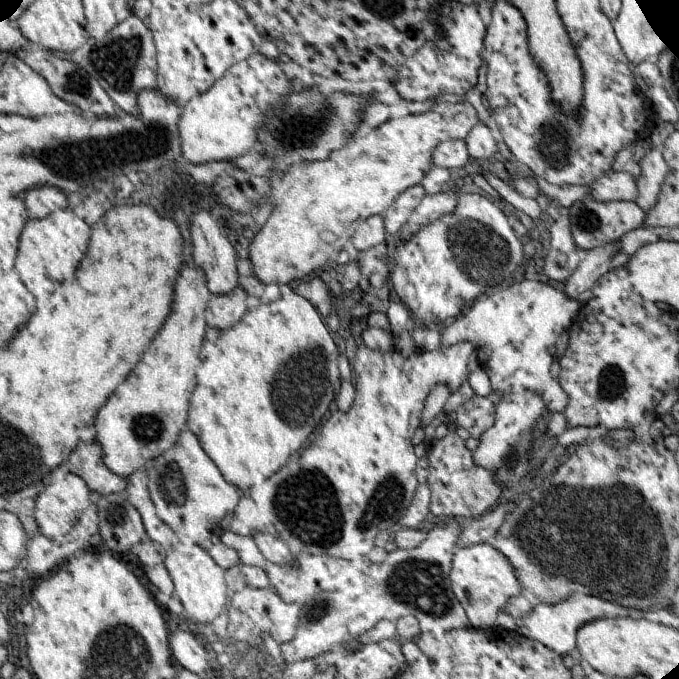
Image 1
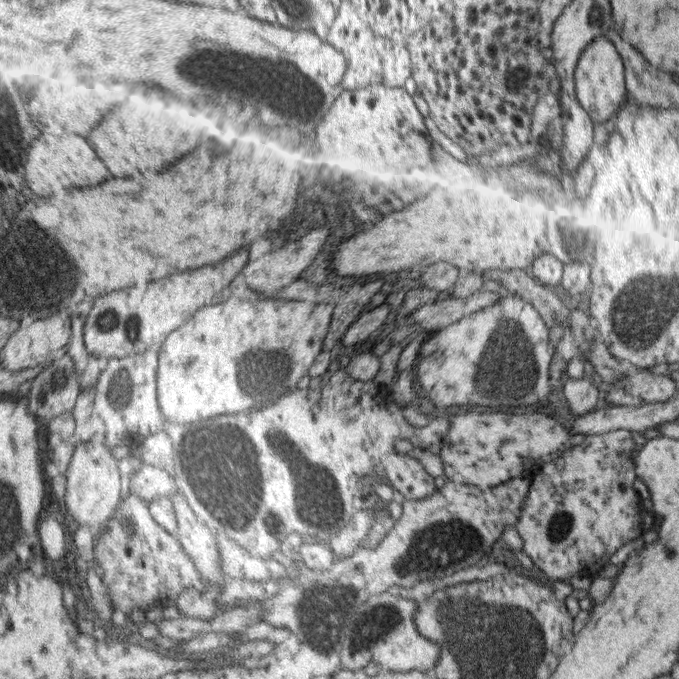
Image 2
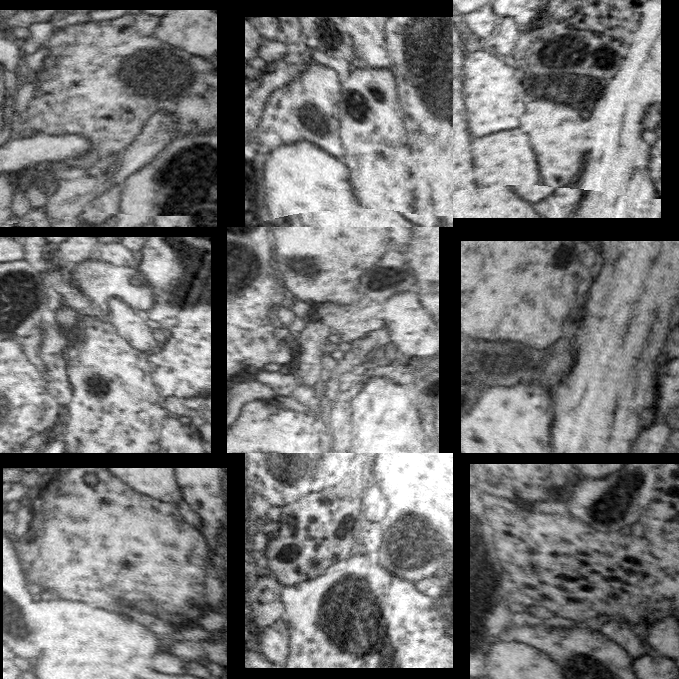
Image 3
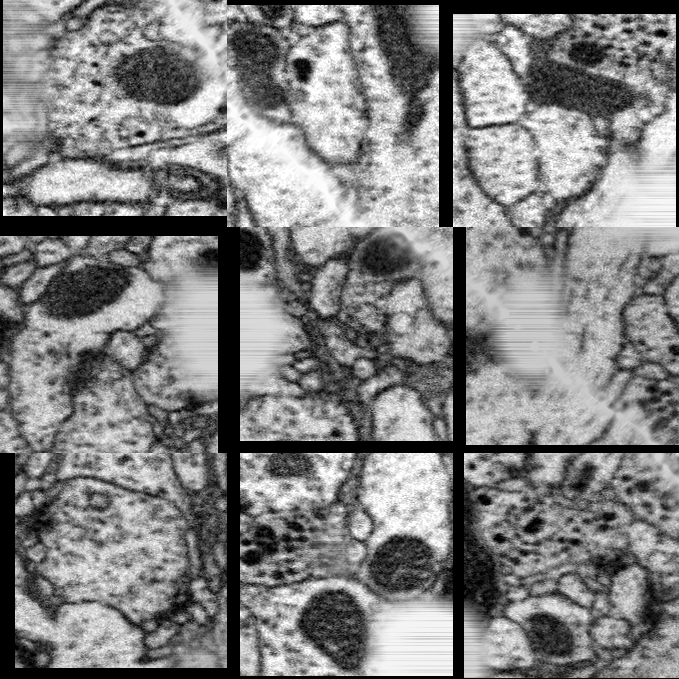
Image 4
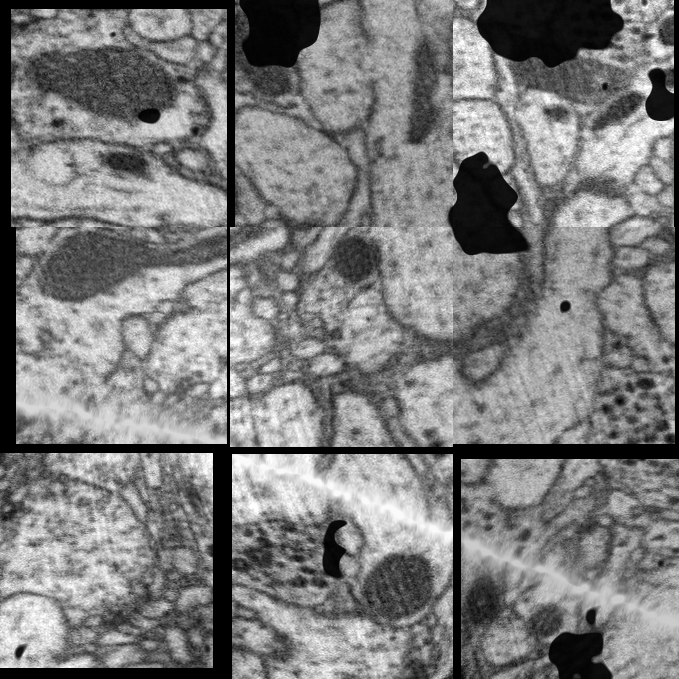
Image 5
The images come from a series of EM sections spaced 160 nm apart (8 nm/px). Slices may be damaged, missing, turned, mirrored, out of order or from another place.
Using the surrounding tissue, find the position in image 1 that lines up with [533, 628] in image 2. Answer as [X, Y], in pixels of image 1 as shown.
[642, 507]

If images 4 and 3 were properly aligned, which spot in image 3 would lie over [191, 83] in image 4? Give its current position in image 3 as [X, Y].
[172, 77]

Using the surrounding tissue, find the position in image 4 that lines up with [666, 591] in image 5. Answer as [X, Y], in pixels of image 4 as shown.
[678, 613]

